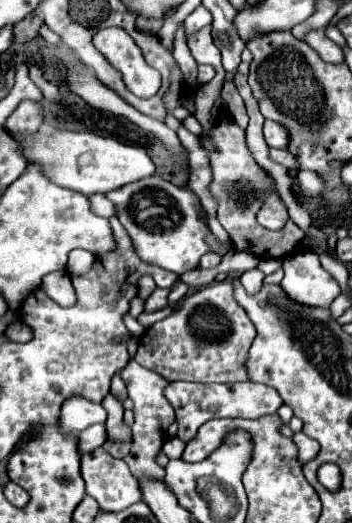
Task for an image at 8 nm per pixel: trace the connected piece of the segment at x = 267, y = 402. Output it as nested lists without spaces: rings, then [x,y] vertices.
[[[169,382],[165,388],[165,398],[175,408],[177,414],[177,438],[189,442],[201,424],[211,418],[261,418],[263,414],[275,414],[283,404],[279,394],[265,384],[237,382],[237,384],[200,384],[197,382]]]

